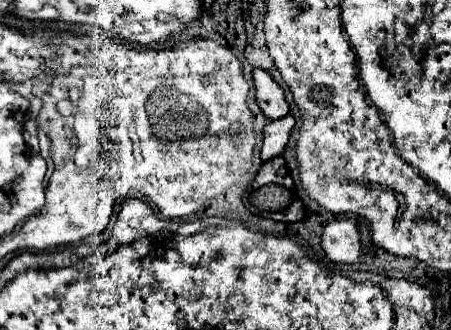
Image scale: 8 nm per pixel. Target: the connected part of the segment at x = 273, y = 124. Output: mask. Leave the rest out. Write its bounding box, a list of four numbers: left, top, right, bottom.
[260,114,294,162]

